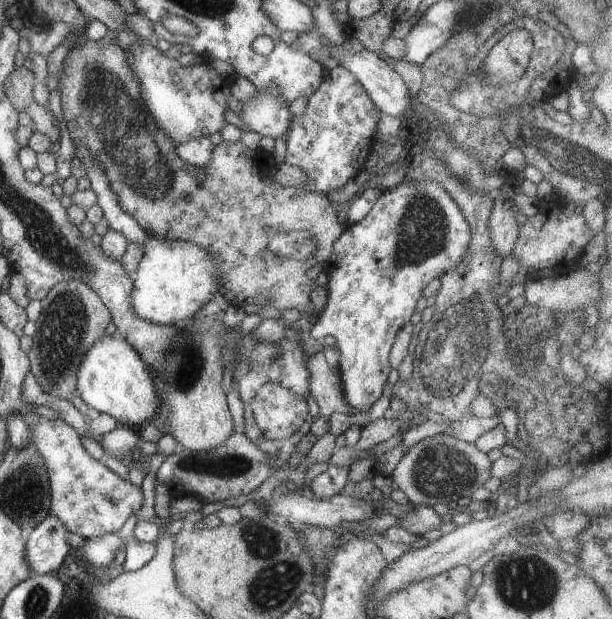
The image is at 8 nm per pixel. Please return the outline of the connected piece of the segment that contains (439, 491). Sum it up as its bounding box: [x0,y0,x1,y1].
[392,435,493,507]

